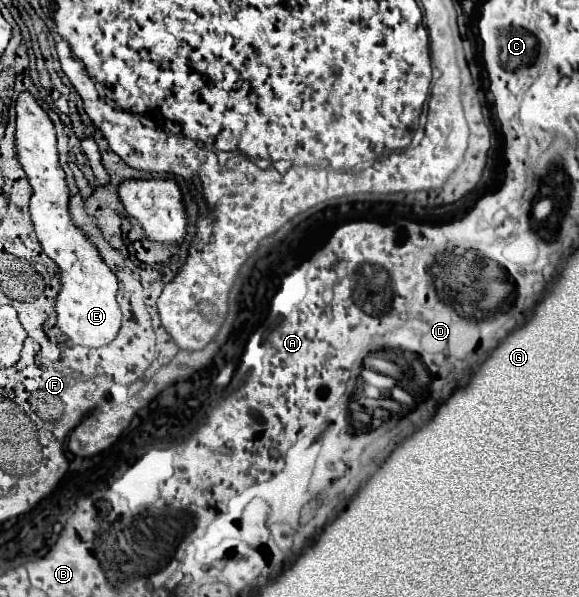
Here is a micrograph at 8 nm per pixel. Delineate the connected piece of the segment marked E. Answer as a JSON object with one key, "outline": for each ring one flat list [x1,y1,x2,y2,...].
{"outline":[[22,92,16,100,16,148,18,148,18,158,20,164,28,176,28,182,32,184,32,200,30,200,30,212,32,212,32,222,36,228,36,236,44,248,44,252,58,264,62,272,62,290,56,298,56,314,58,314,58,326,60,330,80,346,88,348,100,348,108,342,114,340,114,336,120,330,122,322,122,312,116,302,116,292,118,292,118,278,116,274,106,266,102,256,98,254,98,248,86,238,86,234,72,224,72,214,70,214,70,194,68,194,68,184,64,170,58,162,58,148,56,148,56,130,50,120,50,116,42,110,42,106,36,102,36,98,30,92]]}

